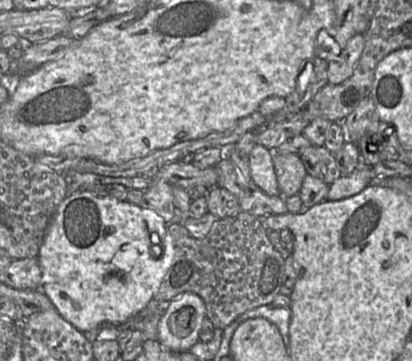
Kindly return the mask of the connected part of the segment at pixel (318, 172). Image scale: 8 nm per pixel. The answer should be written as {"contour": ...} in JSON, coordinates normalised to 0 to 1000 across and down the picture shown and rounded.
{"contour":[[[755,402],[728,438],[748,482],[796,512],[830,488],[811,429],[786,404]]]}

